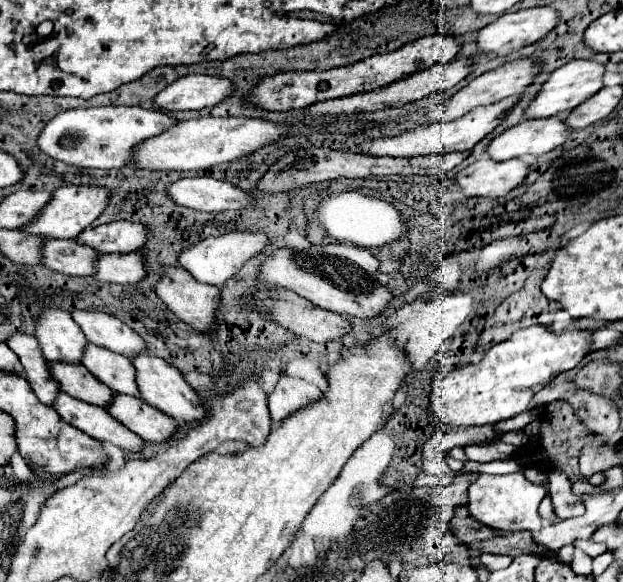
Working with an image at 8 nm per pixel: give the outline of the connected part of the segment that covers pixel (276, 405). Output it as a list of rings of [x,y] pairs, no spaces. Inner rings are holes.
[[[281,375],[275,389],[267,395],[273,423],[279,423],[285,419],[285,415],[297,411],[297,407],[305,407],[305,403],[311,403],[319,397],[319,387],[291,375]]]

